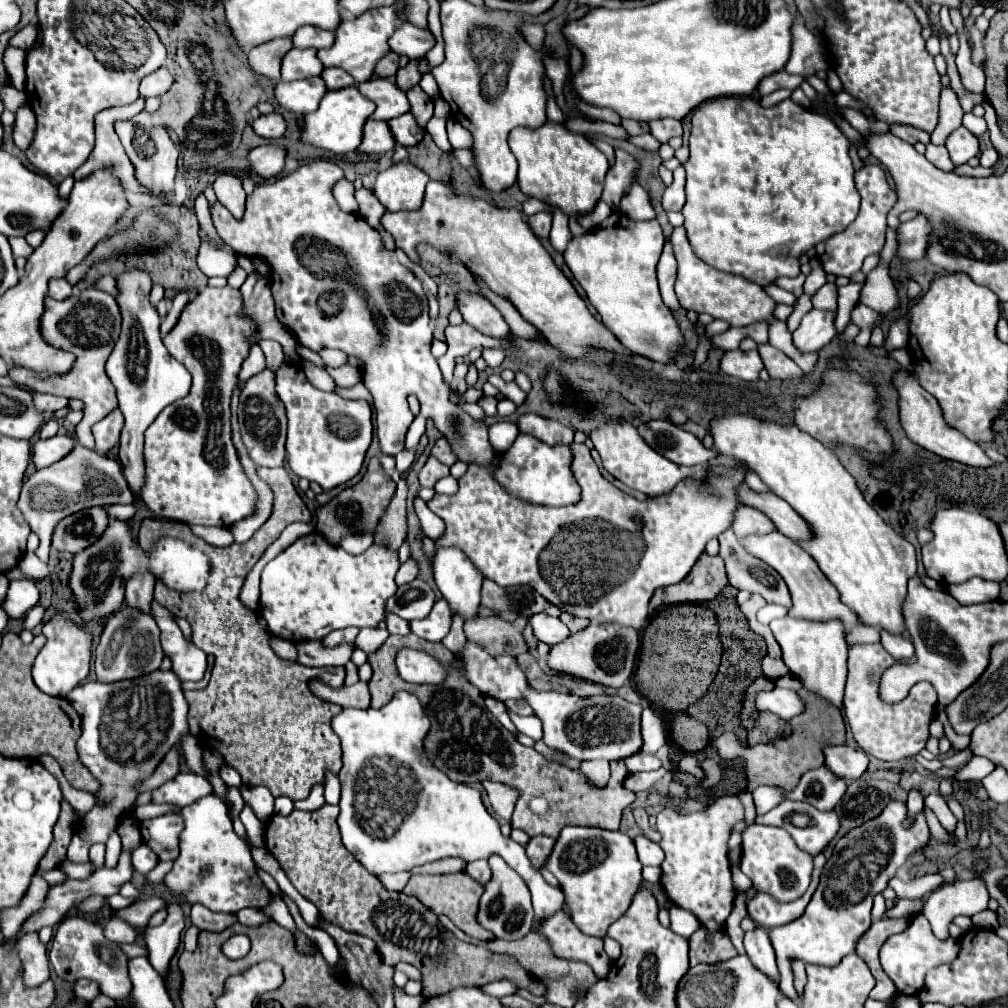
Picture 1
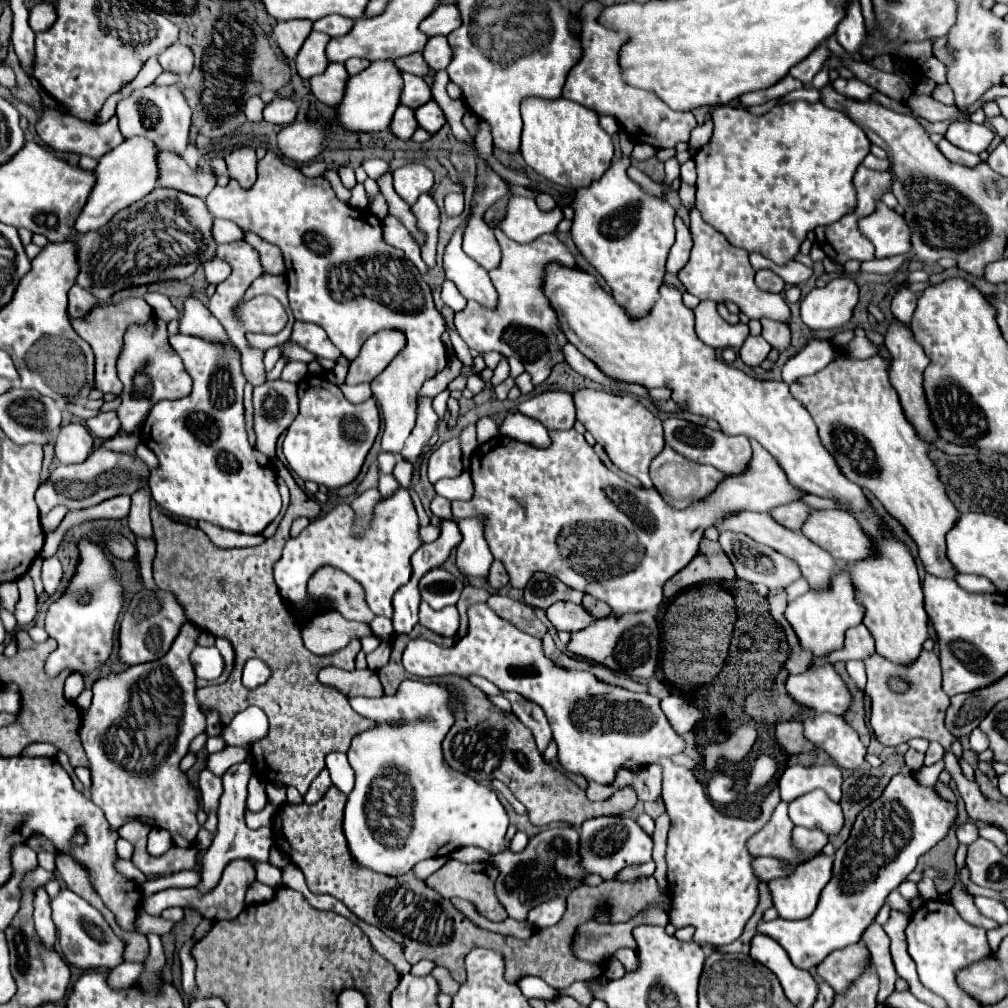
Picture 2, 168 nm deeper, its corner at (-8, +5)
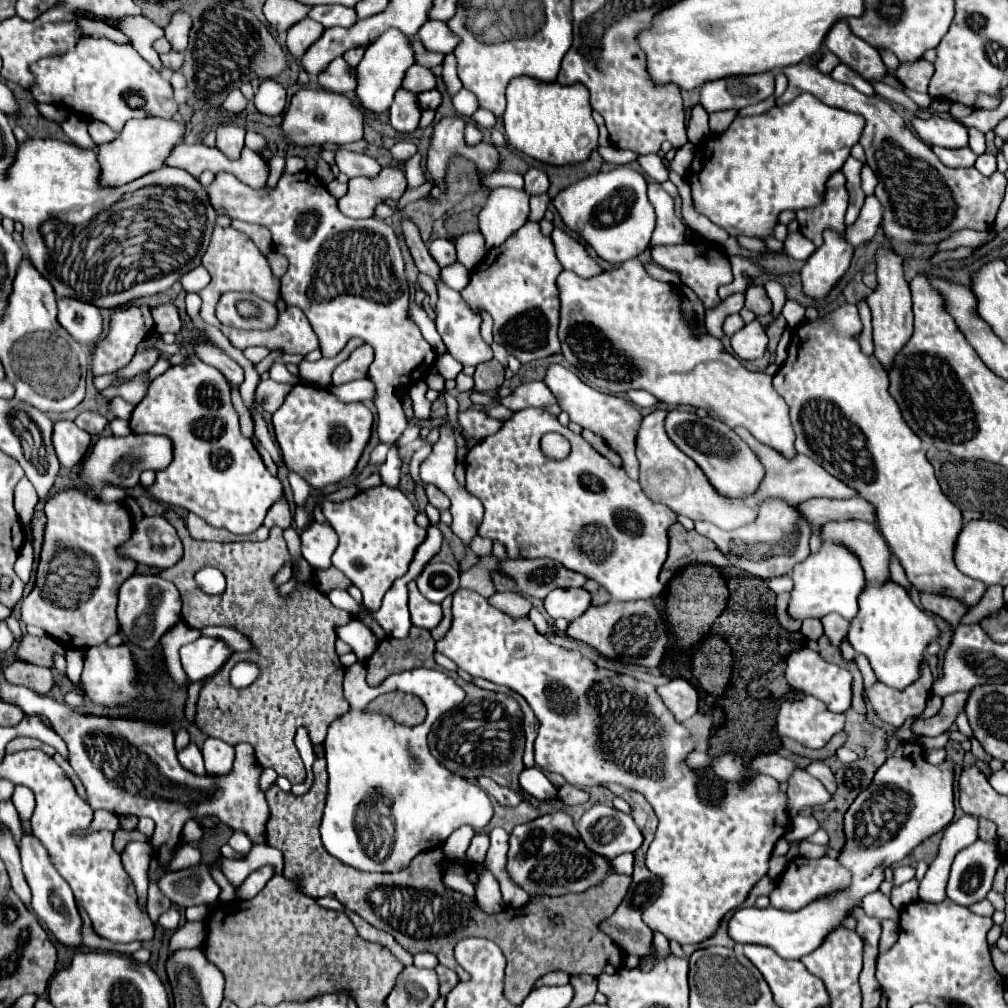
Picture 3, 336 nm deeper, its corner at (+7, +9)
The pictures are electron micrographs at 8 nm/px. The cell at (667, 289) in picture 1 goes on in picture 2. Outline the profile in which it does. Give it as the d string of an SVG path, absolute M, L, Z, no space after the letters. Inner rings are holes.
M680 216L674 218L674 224L676 224L676 242L670 248L670 254L666 260L668 272L678 272L688 262L688 256L692 250L692 234L690 234L688 226L682 222Z

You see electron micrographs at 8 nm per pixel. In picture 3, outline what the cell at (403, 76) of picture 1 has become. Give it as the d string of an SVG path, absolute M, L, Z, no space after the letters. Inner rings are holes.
M427 20L421 26L417 36L429 52L441 52L441 54L453 52L453 48L457 46L457 40L459 40L455 34L451 34L447 24L439 22L439 20Z

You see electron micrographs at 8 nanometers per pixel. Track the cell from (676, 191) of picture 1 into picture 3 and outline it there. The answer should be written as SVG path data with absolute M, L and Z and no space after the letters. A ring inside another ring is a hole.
M687 142L685 146L681 146L681 148L677 150L677 154L675 154L675 158L669 162L669 166L671 166L673 172L685 176L687 168L689 168L689 164L691 164L691 158L693 158L693 144Z

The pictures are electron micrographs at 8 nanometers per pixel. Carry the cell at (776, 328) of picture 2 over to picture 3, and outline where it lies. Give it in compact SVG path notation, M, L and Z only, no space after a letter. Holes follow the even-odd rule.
M751 286L747 292L745 292L747 300L745 300L745 308L751 310L757 318L763 318L771 312L771 300L765 292L763 286Z

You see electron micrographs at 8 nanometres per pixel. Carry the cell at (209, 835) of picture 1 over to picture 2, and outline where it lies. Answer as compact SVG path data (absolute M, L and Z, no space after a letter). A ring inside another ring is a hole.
M204 768L198 776L198 786L200 786L200 794L202 794L202 806L208 814L204 828L214 832L216 830L216 806L218 806L220 794L222 794L222 778L212 774L208 768Z

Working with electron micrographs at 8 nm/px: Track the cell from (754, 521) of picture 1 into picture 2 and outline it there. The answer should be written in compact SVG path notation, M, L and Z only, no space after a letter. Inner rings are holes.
M794 502L794 504L788 504L788 506L778 506L776 510L772 510L770 514L774 518L778 518L778 522L782 526L788 526L790 530L800 530L802 524L808 520L808 516L812 514L814 508L806 506L804 502Z

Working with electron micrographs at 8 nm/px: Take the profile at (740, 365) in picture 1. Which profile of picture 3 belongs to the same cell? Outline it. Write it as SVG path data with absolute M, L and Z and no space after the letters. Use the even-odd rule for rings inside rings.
M755 318L751 324L737 330L731 336L731 348L743 360L761 358L767 348L767 334L765 334L763 324Z

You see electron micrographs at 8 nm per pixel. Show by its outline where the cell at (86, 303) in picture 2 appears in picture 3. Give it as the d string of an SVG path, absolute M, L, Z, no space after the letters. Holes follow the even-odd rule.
M59 298L57 308L59 308L59 314L57 314L59 324L77 342L81 342L83 346L97 342L103 330L103 322L97 306L77 298Z

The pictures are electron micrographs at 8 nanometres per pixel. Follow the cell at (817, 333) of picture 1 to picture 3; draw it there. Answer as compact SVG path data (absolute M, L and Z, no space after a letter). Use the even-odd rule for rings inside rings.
M825 230L823 236L823 246L815 250L801 270L803 294L809 300L823 300L845 276L853 256L853 248L845 238L839 238L837 232Z

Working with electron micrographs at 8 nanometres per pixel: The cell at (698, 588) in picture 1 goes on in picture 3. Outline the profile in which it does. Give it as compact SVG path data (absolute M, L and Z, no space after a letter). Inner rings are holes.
M673 524L669 528L669 558L665 560L665 566L659 574L661 582L667 584L675 572L689 564L711 564L723 568L729 564L729 560L709 538L697 534L695 530L687 532L681 524Z

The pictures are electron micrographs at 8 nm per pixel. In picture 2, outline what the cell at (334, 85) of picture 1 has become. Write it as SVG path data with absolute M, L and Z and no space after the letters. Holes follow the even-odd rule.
M350 58L350 60L346 62L346 70L348 70L350 76L366 70L368 66L370 66L370 60L364 60L364 58Z

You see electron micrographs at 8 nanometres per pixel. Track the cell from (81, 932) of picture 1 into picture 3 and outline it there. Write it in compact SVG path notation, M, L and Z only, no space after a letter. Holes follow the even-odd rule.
M25 834L23 840L21 840L21 860L23 860L25 878L27 878L29 888L33 892L31 908L37 914L39 922L63 946L67 946L67 948L79 948L79 946L83 946L83 938L81 938L81 924L83 924L83 920L81 920L81 916L77 912L77 906L75 906L75 900L73 900L73 892L71 892L69 884L57 874L57 870L49 862L49 856L47 856L45 848L31 834Z

